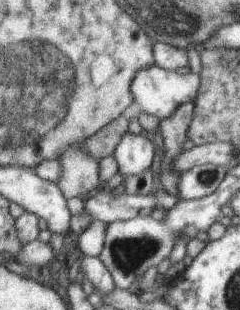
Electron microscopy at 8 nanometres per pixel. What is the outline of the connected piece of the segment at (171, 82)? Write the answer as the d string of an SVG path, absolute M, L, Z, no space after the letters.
M157 65L140 70L131 85L132 99L139 104L141 112L159 120L167 120L175 111L187 103L193 103L198 96L201 79L197 74L188 72L179 74L170 70L163 70Z

